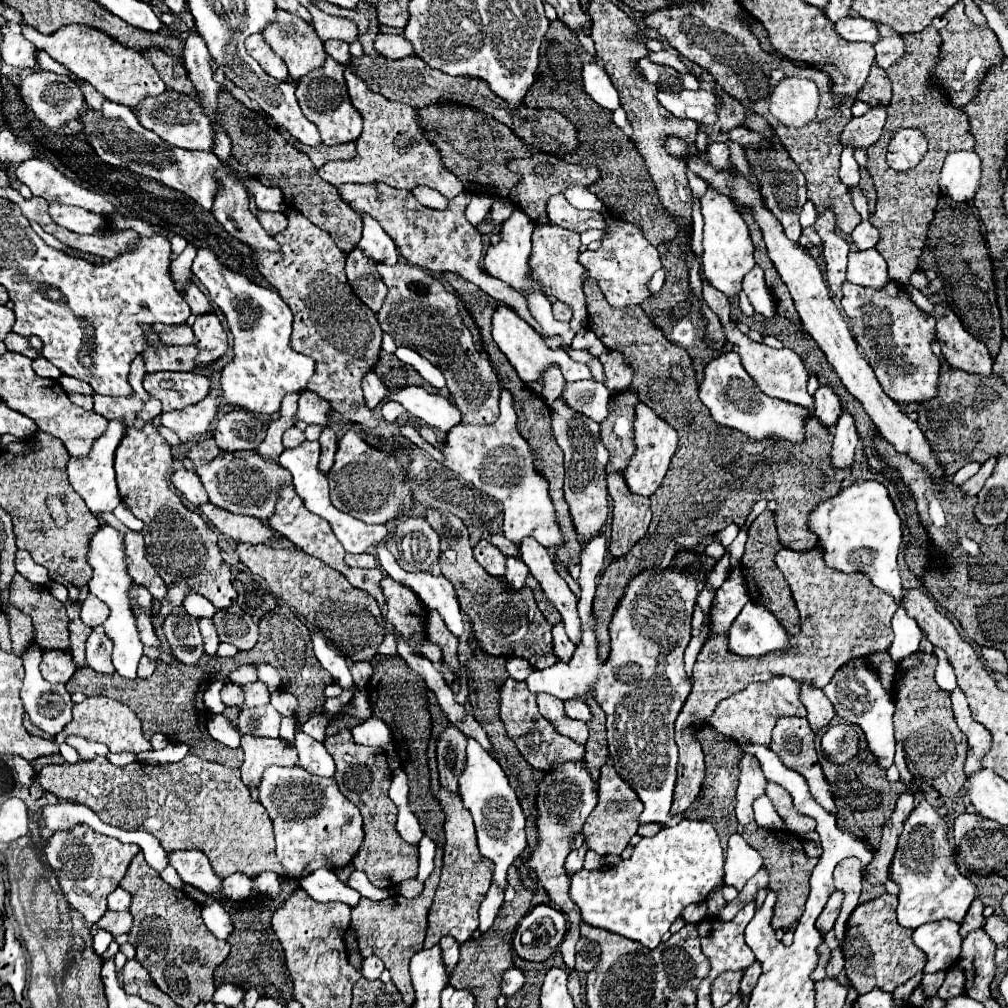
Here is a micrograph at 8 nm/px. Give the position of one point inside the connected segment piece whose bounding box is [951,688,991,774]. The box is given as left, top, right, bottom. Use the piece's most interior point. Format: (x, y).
(979, 740)

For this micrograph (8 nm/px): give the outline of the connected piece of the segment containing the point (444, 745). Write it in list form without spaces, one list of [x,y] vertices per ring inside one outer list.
[[[447,726],[437,736],[437,766],[439,766],[441,786],[451,790],[453,794],[459,792],[457,780],[465,764],[465,746],[467,738],[455,726]]]

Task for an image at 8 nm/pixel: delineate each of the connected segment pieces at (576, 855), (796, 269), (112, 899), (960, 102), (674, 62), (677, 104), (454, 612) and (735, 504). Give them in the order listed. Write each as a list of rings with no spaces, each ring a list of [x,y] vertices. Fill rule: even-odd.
[[[583,842],[583,846],[579,846],[579,848],[575,848],[575,850],[571,850],[569,852],[569,856],[567,856],[567,862],[565,862],[565,868],[573,874],[573,872],[579,872],[581,868],[583,868],[583,858],[585,858],[585,852],[587,852],[589,848],[585,846],[585,842]]]
[[[669,136],[665,140],[665,148],[667,152],[671,152],[671,156],[679,156],[679,158],[685,158],[687,162],[687,168],[699,176],[701,180],[707,182],[707,186],[711,186],[713,190],[719,190],[721,194],[727,194],[731,196],[731,200],[735,200],[737,206],[741,208],[749,208],[751,210],[751,216],[755,218],[755,222],[759,224],[759,230],[763,234],[763,240],[765,240],[765,246],[767,246],[767,254],[777,270],[777,274],[781,276],[783,284],[789,288],[791,292],[791,298],[793,298],[793,304],[795,304],[795,310],[799,314],[799,320],[803,322],[803,328],[805,332],[819,344],[819,348],[825,352],[827,356],[827,362],[835,368],[835,372],[839,374],[843,386],[863,404],[865,412],[869,414],[869,418],[873,420],[873,424],[877,426],[879,434],[891,442],[895,446],[897,452],[905,452],[907,456],[911,456],[915,462],[923,464],[929,474],[933,478],[945,478],[945,472],[943,468],[937,464],[935,456],[931,454],[931,448],[925,440],[925,436],[921,434],[919,426],[915,422],[911,422],[901,410],[899,406],[887,396],[883,394],[883,388],[879,386],[877,378],[875,378],[875,372],[871,370],[871,366],[865,362],[863,358],[863,352],[859,348],[859,344],[855,342],[847,322],[843,320],[841,312],[837,310],[831,294],[829,294],[829,288],[821,276],[821,270],[817,266],[817,262],[811,258],[811,254],[801,248],[797,242],[791,242],[785,234],[783,234],[783,226],[781,222],[767,210],[767,206],[763,204],[763,198],[759,194],[759,188],[753,186],[745,176],[741,176],[737,170],[715,170],[715,166],[707,166],[707,152],[705,150],[695,150],[691,152],[689,150],[689,144],[677,136]]]
[[[117,888],[117,890],[107,898],[107,908],[109,908],[109,910],[115,910],[115,912],[127,910],[129,904],[131,904],[131,896],[129,896],[125,890],[121,890],[121,888]]]
[[[957,2],[945,14],[945,18],[949,20],[949,24],[943,30],[939,30],[941,56],[939,56],[939,62],[935,64],[935,68],[931,70],[931,82],[939,84],[939,86],[943,86],[943,90],[947,90],[949,102],[953,106],[965,106],[967,102],[971,102],[975,98],[977,86],[983,80],[983,76],[987,74],[987,70],[1003,60],[1003,50],[1001,50],[999,40],[995,38],[993,30],[987,28],[987,24],[983,24],[983,26],[969,24],[969,18],[963,12],[963,2]]]
[[[667,48],[661,50],[661,52],[649,52],[647,58],[649,58],[651,62],[657,62],[657,64],[667,64],[667,66],[675,68],[677,72],[691,72],[691,68],[685,66],[685,62],[683,62],[673,50],[667,50]]]
[[[681,90],[681,92],[657,92],[657,100],[677,118],[695,120],[697,124],[713,124],[717,120],[715,94],[707,90]]]
[[[377,546],[375,556],[379,558],[379,564],[387,576],[391,576],[393,580],[401,580],[411,590],[415,590],[415,594],[421,598],[421,602],[429,610],[439,612],[439,616],[443,618],[443,622],[445,622],[447,630],[451,630],[451,634],[457,634],[457,638],[463,636],[463,616],[461,616],[459,602],[457,602],[457,594],[445,576],[433,576],[429,572],[409,574],[399,568],[393,554],[383,546]]]
[[[585,278],[583,290],[587,296],[587,314],[589,314],[587,328],[605,344],[605,348],[621,352],[625,356],[625,362],[633,368],[633,380],[627,390],[635,392],[639,402],[643,402],[645,406],[655,410],[655,414],[659,414],[663,420],[667,420],[667,424],[671,424],[679,434],[679,446],[677,446],[677,452],[673,454],[669,472],[663,478],[661,486],[651,496],[653,520],[651,520],[649,532],[645,534],[645,538],[641,538],[633,546],[633,550],[629,554],[615,558],[599,578],[599,586],[597,586],[595,600],[593,600],[593,616],[595,616],[595,636],[597,636],[597,646],[599,646],[599,658],[603,662],[603,660],[607,660],[607,654],[609,654],[609,634],[607,634],[609,620],[613,616],[613,610],[615,610],[619,598],[623,596],[625,584],[635,574],[639,574],[641,570],[649,570],[651,564],[669,566],[681,548],[695,548],[703,536],[715,534],[715,532],[727,528],[729,524],[737,524],[739,528],[743,528],[747,516],[751,514],[751,508],[759,500],[773,500],[777,504],[773,510],[775,512],[775,528],[777,528],[779,542],[783,548],[799,550],[799,552],[813,550],[817,542],[815,542],[815,534],[807,528],[807,518],[817,502],[827,500],[841,490],[841,482],[845,476],[851,474],[851,470],[837,470],[831,466],[829,452],[831,452],[831,444],[833,444],[833,434],[829,430],[825,430],[815,416],[809,416],[809,420],[807,420],[807,438],[801,446],[783,442],[779,438],[765,438],[763,442],[751,442],[751,438],[747,438],[745,434],[739,434],[737,430],[727,430],[725,426],[719,426],[711,418],[711,414],[707,414],[707,408],[699,402],[695,370],[691,368],[691,362],[687,360],[689,354],[683,348],[667,342],[663,338],[663,332],[653,326],[651,318],[647,318],[647,314],[643,314],[643,310],[639,310],[639,306],[629,306],[629,308],[609,306],[605,296],[601,294],[597,282],[593,282],[593,278],[589,278],[589,280]],[[671,366],[679,366],[683,370],[681,384],[677,384],[671,378]]]

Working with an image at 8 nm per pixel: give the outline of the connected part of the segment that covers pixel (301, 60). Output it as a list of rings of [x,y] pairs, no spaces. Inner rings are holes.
[[[277,8],[277,20],[271,22],[271,26],[267,26],[261,34],[273,52],[283,58],[293,80],[317,70],[327,58],[313,26],[281,8]]]

